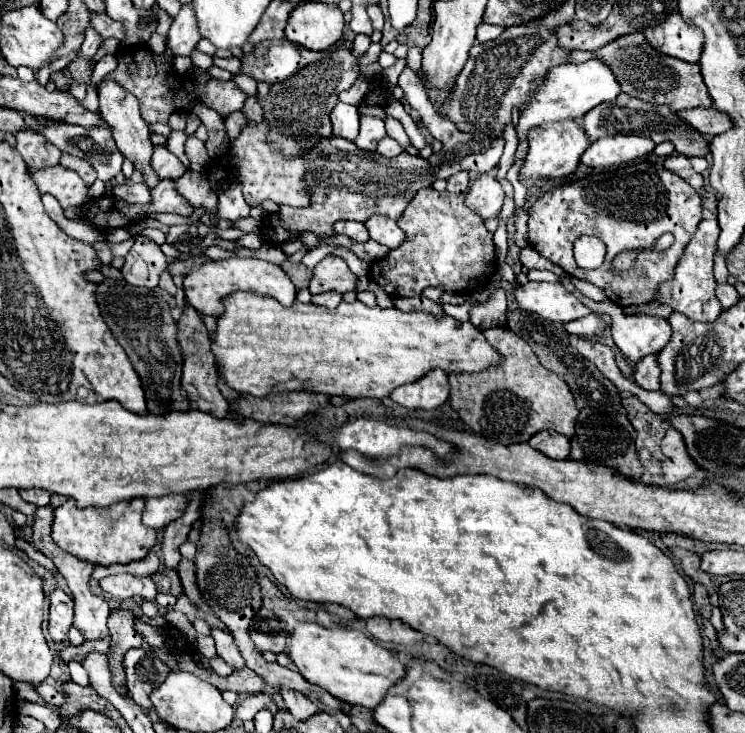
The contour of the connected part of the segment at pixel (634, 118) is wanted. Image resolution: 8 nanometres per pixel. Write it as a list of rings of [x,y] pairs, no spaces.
[[[620,93],[614,101],[600,103],[600,105],[596,105],[596,109],[590,109],[582,117],[582,129],[588,135],[590,143],[594,143],[596,139],[606,137],[606,135],[624,133],[624,135],[644,135],[644,137],[650,137],[654,143],[670,141],[670,143],[674,143],[676,151],[686,157],[694,157],[694,155],[704,157],[708,153],[708,139],[700,137],[700,133],[696,133],[694,129],[688,129],[688,125],[680,123],[676,113],[672,109],[668,109],[668,105],[644,103],[644,101],[624,95],[624,93]]]

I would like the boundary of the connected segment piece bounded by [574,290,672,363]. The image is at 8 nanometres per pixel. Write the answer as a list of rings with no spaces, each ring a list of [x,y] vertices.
[[[578,290],[574,291],[574,295],[592,312],[604,312],[612,317],[612,325],[610,325],[612,339],[614,339],[616,347],[618,347],[632,363],[636,363],[638,359],[642,359],[642,357],[646,357],[646,355],[652,355],[652,353],[656,355],[656,353],[660,353],[660,349],[662,349],[662,347],[670,341],[670,337],[672,337],[670,323],[668,323],[666,319],[662,319],[662,317],[652,317],[652,315],[624,315],[622,307],[614,305],[614,303],[608,301],[608,299],[602,301],[602,303],[597,303],[582,295]]]

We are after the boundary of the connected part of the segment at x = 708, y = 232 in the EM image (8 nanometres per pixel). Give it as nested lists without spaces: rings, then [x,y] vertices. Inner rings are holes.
[[[702,219],[694,237],[690,239],[690,243],[686,245],[672,281],[664,281],[658,285],[658,293],[656,299],[660,303],[670,305],[674,311],[684,313],[686,317],[694,319],[694,321],[716,321],[716,317],[722,311],[720,301],[716,301],[714,295],[714,287],[716,287],[716,279],[714,279],[714,249],[716,249],[716,241],[718,241],[718,221],[716,219]]]

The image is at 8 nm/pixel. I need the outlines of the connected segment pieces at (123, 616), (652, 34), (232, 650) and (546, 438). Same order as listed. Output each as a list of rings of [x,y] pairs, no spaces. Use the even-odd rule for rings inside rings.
[[[112,609],[108,617],[108,629],[110,629],[110,649],[108,649],[108,661],[112,671],[112,685],[120,695],[128,695],[126,689],[126,673],[124,673],[124,655],[132,647],[144,647],[144,637],[134,629],[134,625],[142,621],[136,617],[130,609]]]
[[[672,11],[658,27],[648,27],[646,39],[656,51],[686,63],[698,63],[704,47],[702,31],[688,23],[680,11]]]
[[[212,629],[212,639],[216,643],[216,653],[232,667],[232,669],[240,669],[244,667],[244,659],[240,657],[240,651],[236,649],[234,637],[228,631],[222,629]]]
[[[554,431],[536,433],[528,443],[530,443],[534,449],[542,451],[544,455],[548,455],[548,457],[552,457],[552,459],[566,459],[568,453],[570,453],[568,437],[564,437],[562,433],[554,433]]]

